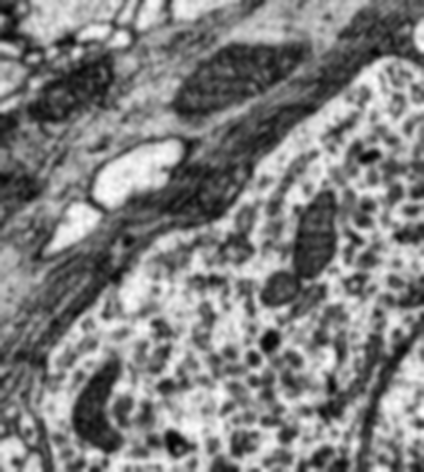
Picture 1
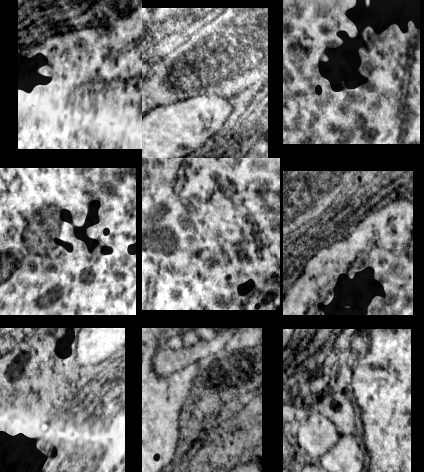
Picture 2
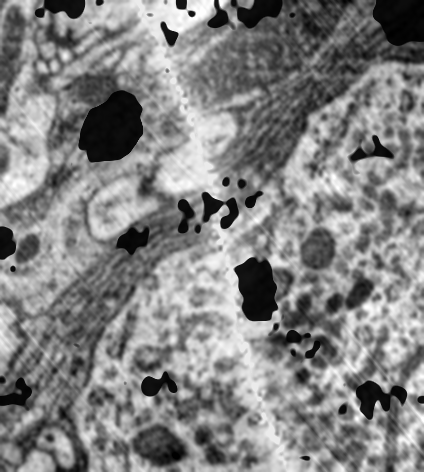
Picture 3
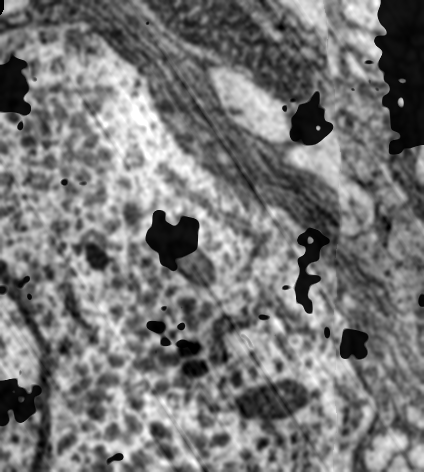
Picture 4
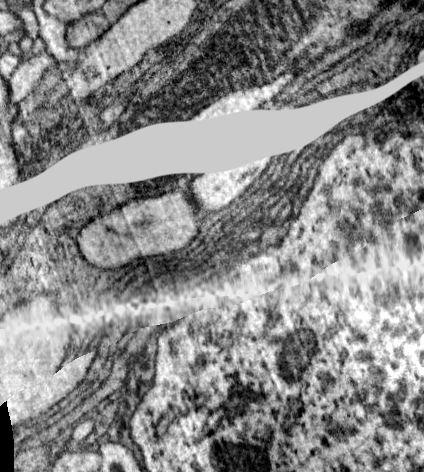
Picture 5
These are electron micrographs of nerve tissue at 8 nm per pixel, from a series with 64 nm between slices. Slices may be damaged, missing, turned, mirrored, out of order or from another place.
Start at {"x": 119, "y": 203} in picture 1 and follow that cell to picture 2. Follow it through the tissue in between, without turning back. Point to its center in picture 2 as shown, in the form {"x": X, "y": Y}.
{"x": 169, "y": 133}

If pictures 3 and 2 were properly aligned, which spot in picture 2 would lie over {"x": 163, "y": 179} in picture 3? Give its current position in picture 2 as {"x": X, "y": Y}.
{"x": 157, "y": 142}

